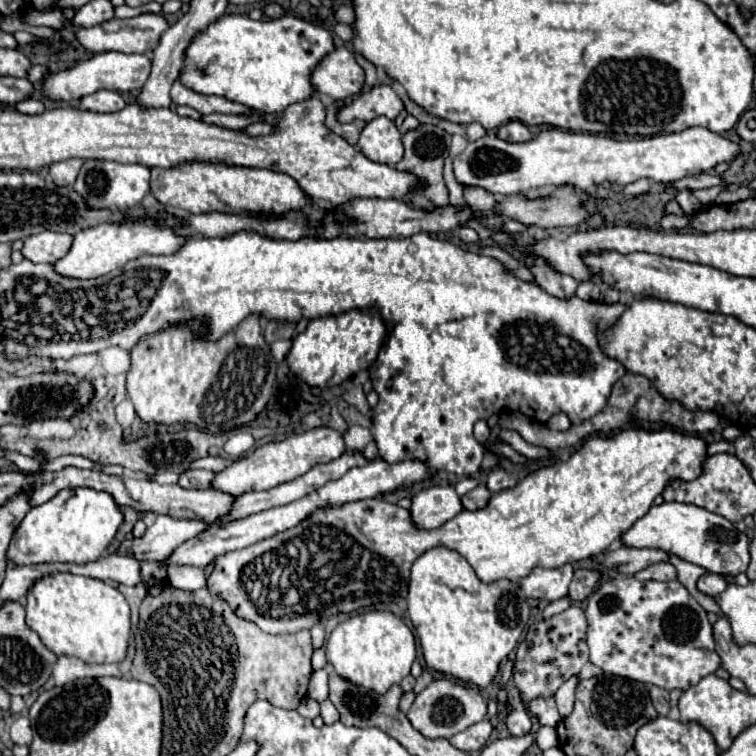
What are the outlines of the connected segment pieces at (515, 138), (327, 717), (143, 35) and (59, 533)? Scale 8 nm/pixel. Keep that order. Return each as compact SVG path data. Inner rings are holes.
M510 121L498 129L500 139L508 139L510 143L524 143L524 139L532 139L532 133L528 127L520 121Z
M326 699L324 703L322 703L322 719L324 719L324 723L326 725L332 725L332 723L336 723L340 717L338 717L338 711L336 711L336 707Z
M142 13L132 19L110 19L102 25L96 27L80 27L80 25L70 25L70 33L90 51L102 53L102 51L122 51L122 53L144 53L148 49L154 49L160 35L168 29L168 21L164 15L154 15L154 13Z
M64 489L50 501L32 507L20 527L16 529L10 549L8 549L8 559L14 561L16 565L32 565L32 563L92 563L92 559L100 559L108 545L116 539L116 533L120 525L124 523L124 515L116 499L104 491L96 489Z

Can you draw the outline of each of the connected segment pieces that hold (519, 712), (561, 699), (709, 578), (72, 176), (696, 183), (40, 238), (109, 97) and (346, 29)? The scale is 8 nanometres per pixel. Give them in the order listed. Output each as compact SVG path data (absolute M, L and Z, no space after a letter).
M518 707L518 709L514 709L514 711L510 711L510 715L508 715L508 729L510 729L510 733L514 735L514 737L520 737L520 735L528 735L528 731L532 729L532 717L528 715L528 711L526 709L522 709L522 707Z
M572 677L572 679L568 679L568 681L556 691L556 705L558 705L558 711L560 711L562 717L568 717L568 715L572 713L576 683L578 683L578 679Z
M704 573L700 579L698 579L698 589L706 595L720 595L724 589L728 587L726 579L718 573Z
M64 159L64 161L52 163L50 165L50 177L52 177L52 181L56 185L60 185L60 187L70 187L76 181L82 163L84 163L82 159Z
M700 173L700 175L692 175L692 177L684 177L680 181L668 183L668 187L676 187L678 191L682 191L682 189L692 189L692 191L694 189L708 189L714 185L720 185L720 179L710 173Z
M44 231L40 235L30 235L24 241L22 255L32 263L56 263L72 247L72 237L66 233Z
M106 89L86 95L80 101L80 109L96 111L96 113L114 113L114 111L124 109L124 105L126 103L118 91L106 91Z
M338 23L338 25L334 27L334 33L336 33L344 43L352 43L352 39L356 37L356 35L354 35L354 27L352 27L352 25L346 25L346 23Z

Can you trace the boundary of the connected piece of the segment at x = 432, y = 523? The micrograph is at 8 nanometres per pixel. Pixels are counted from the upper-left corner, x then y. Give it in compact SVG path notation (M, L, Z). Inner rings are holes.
M426 487L412 497L412 525L424 531L436 529L458 515L462 509L462 501L456 495L454 487Z

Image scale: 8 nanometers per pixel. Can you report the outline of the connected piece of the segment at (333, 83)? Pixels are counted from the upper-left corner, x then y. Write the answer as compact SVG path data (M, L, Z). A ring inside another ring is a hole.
M336 47L322 57L310 73L310 83L316 93L330 95L332 99L346 99L362 91L364 71L348 47Z

